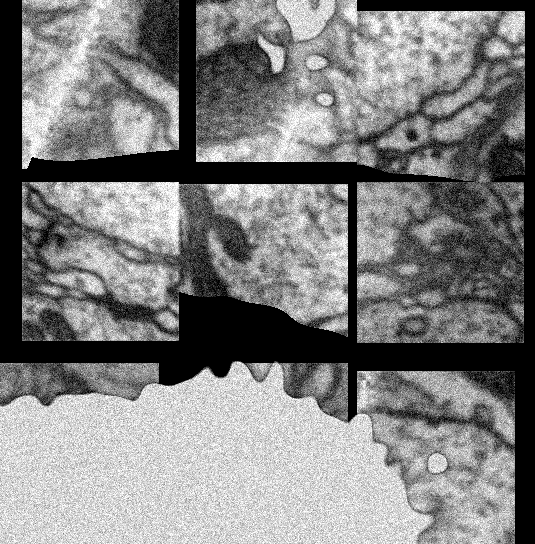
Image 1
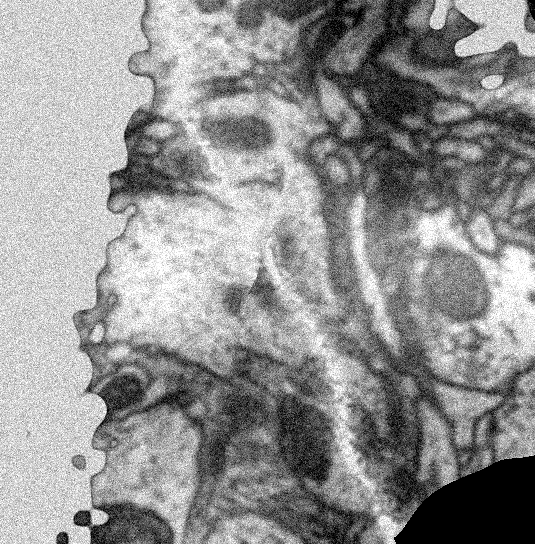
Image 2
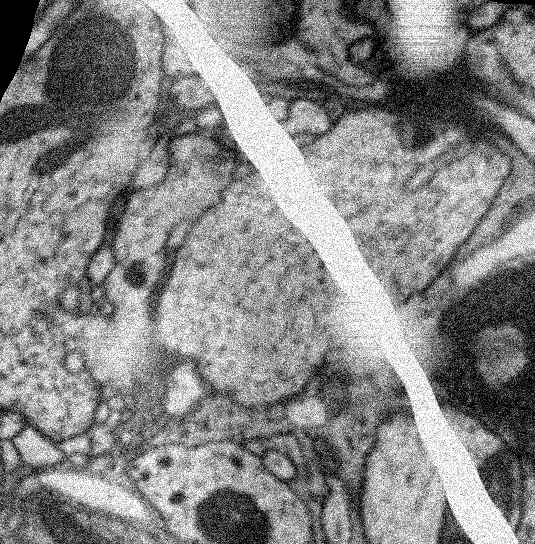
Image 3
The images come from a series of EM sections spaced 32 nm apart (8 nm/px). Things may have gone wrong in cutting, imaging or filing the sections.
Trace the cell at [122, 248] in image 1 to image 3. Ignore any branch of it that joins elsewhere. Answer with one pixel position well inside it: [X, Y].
[177, 235]

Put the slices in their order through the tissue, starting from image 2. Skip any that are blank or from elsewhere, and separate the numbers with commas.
2, 3, 1

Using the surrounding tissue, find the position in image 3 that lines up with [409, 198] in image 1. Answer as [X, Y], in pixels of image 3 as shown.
[225, 364]

